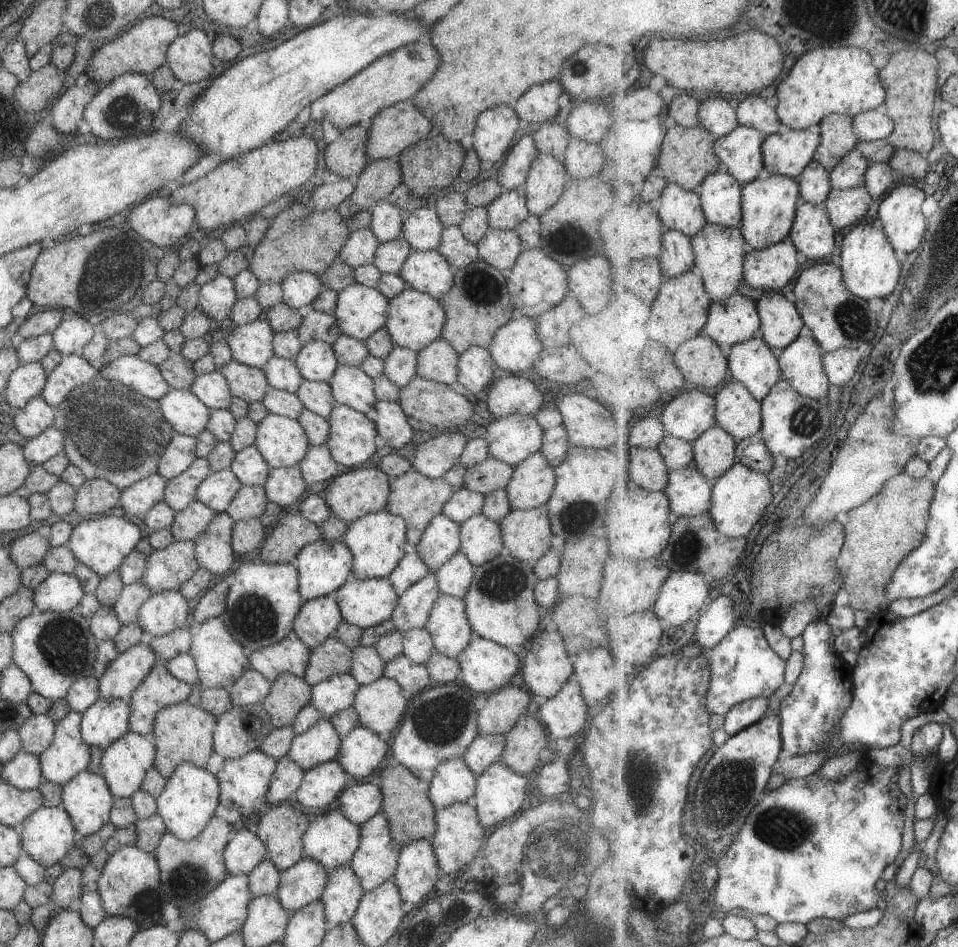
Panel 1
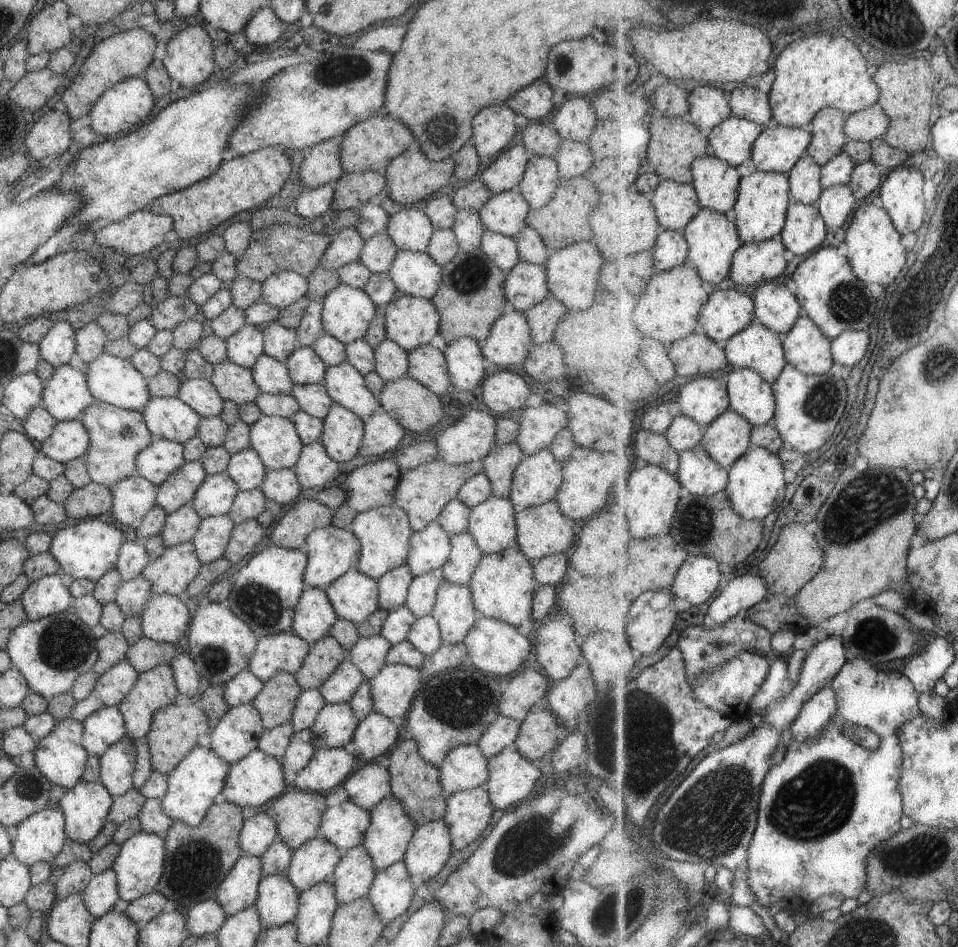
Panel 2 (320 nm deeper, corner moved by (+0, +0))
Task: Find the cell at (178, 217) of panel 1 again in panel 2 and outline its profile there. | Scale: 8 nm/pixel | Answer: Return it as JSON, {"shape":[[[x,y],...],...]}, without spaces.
{"shape":[[[141,208],[101,228],[94,234],[94,242],[125,256],[142,255],[167,236],[172,224],[169,216],[154,215],[149,208]]]}

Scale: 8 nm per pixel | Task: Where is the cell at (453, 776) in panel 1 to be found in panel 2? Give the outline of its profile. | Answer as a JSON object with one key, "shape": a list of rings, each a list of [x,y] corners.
{"shape":[[[476,744],[453,748],[438,766],[438,783],[445,799],[454,792],[482,785],[486,778],[486,758]]]}

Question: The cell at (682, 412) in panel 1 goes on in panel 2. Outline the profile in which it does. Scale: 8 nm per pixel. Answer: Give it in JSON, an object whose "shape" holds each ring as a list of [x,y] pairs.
{"shape":[[[703,376],[693,378],[680,386],[678,402],[681,413],[694,418],[706,427],[724,415],[732,406],[726,382],[723,379]]]}

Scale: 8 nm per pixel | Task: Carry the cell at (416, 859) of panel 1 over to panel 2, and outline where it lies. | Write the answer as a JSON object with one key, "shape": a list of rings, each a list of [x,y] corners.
{"shape":[[[441,818],[415,827],[402,859],[404,860],[408,875],[410,877],[418,876],[424,882],[424,880],[435,876],[441,870],[443,864],[449,858],[451,850],[450,836]]]}

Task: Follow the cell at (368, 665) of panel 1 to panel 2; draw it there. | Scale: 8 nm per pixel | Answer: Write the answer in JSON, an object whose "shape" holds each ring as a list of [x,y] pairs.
{"shape":[[[380,633],[359,637],[346,652],[346,658],[367,680],[385,665],[384,656],[389,647]]]}

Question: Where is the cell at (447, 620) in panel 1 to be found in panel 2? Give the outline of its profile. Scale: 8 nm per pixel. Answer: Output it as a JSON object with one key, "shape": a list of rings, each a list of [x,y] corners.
{"shape":[[[442,580],[437,587],[430,615],[437,623],[443,644],[462,642],[478,617],[468,585]]]}

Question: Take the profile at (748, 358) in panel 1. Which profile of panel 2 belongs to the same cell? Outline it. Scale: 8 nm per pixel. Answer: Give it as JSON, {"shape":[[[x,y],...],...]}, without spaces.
{"shape":[[[753,321],[726,343],[731,368],[750,368],[761,373],[771,384],[780,378],[788,365],[780,334]]]}

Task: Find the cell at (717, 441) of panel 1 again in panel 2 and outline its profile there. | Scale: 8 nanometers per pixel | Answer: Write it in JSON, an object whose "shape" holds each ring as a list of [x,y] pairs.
{"shape":[[[730,408],[705,427],[701,446],[729,469],[752,447],[753,427],[745,416]]]}

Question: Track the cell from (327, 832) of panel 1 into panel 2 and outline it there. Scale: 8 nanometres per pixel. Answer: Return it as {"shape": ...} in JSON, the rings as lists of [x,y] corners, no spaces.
{"shape":[[[347,798],[322,812],[315,837],[334,844],[340,852],[361,844],[370,814]]]}

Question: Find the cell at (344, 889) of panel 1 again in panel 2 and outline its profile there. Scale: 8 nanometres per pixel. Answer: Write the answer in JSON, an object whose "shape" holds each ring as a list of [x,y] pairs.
{"shape":[[[357,845],[341,853],[339,862],[325,881],[334,888],[337,904],[342,905],[363,897],[375,873],[371,857]]]}

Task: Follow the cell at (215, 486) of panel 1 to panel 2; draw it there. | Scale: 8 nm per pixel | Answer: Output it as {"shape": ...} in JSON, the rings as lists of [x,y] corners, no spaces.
{"shape":[[[225,471],[205,475],[190,503],[201,519],[225,515],[237,491],[235,483]]]}

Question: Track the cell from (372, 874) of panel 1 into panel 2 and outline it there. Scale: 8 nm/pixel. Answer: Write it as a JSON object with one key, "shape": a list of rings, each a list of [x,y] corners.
{"shape":[[[391,794],[374,804],[368,813],[370,814],[370,821],[360,845],[371,857],[376,872],[379,872],[402,859],[416,824],[403,812],[402,806]]]}

